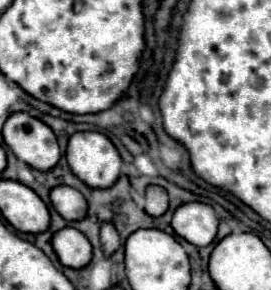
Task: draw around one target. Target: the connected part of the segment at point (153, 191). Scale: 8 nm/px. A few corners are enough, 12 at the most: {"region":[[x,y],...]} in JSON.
{"region":[[147,187],[145,213],[161,217],[167,211],[167,191]]}

